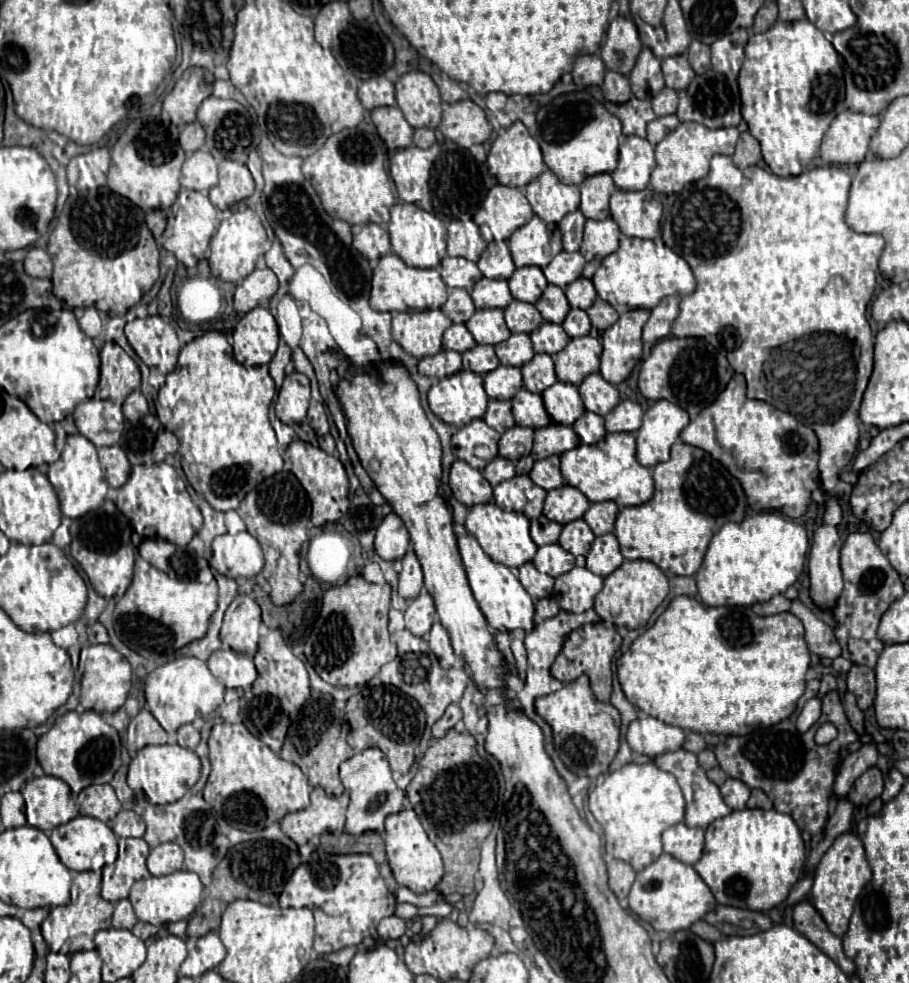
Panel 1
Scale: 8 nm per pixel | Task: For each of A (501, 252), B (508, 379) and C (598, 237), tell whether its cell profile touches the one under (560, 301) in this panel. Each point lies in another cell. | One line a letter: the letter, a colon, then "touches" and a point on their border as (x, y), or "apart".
A: apart
B: apart
C: apart

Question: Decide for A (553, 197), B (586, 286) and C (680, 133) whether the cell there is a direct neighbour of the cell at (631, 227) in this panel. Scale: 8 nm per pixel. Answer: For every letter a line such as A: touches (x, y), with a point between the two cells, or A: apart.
A: apart
B: apart
C: touches (655, 191)

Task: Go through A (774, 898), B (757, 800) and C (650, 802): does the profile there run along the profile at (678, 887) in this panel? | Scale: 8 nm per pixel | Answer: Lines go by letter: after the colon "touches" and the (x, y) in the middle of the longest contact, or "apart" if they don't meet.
A: touches (706, 884)
B: apart
C: touches (650, 863)

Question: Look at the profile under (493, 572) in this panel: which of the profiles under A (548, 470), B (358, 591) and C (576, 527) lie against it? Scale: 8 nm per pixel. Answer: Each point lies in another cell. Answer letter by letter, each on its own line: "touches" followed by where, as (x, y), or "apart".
A: apart
B: apart
C: apart

